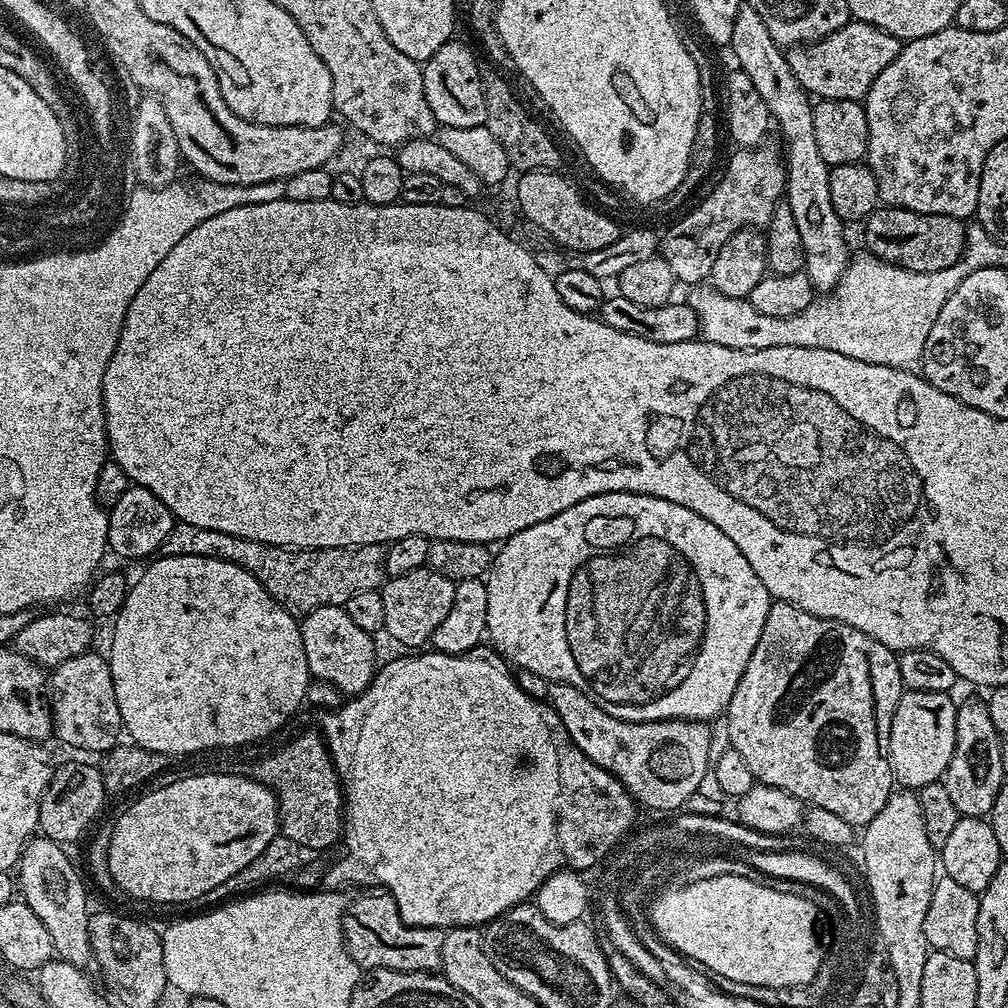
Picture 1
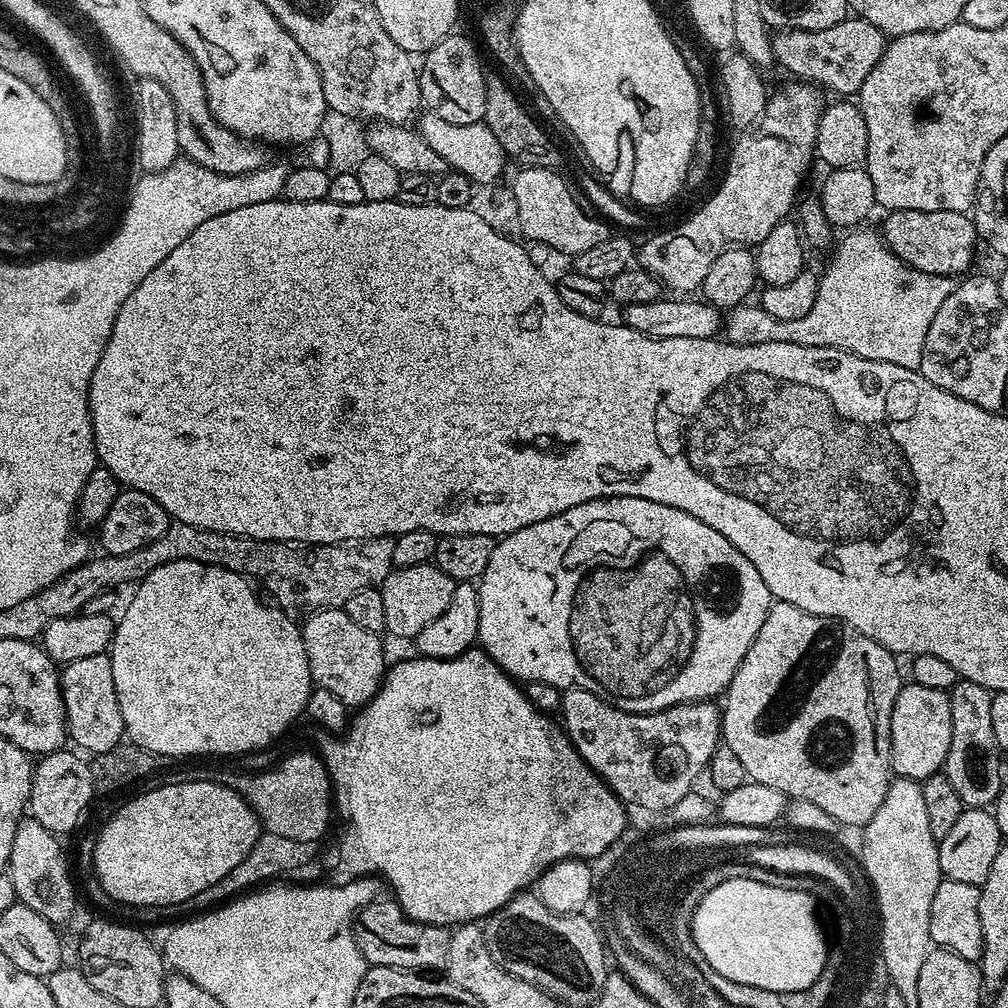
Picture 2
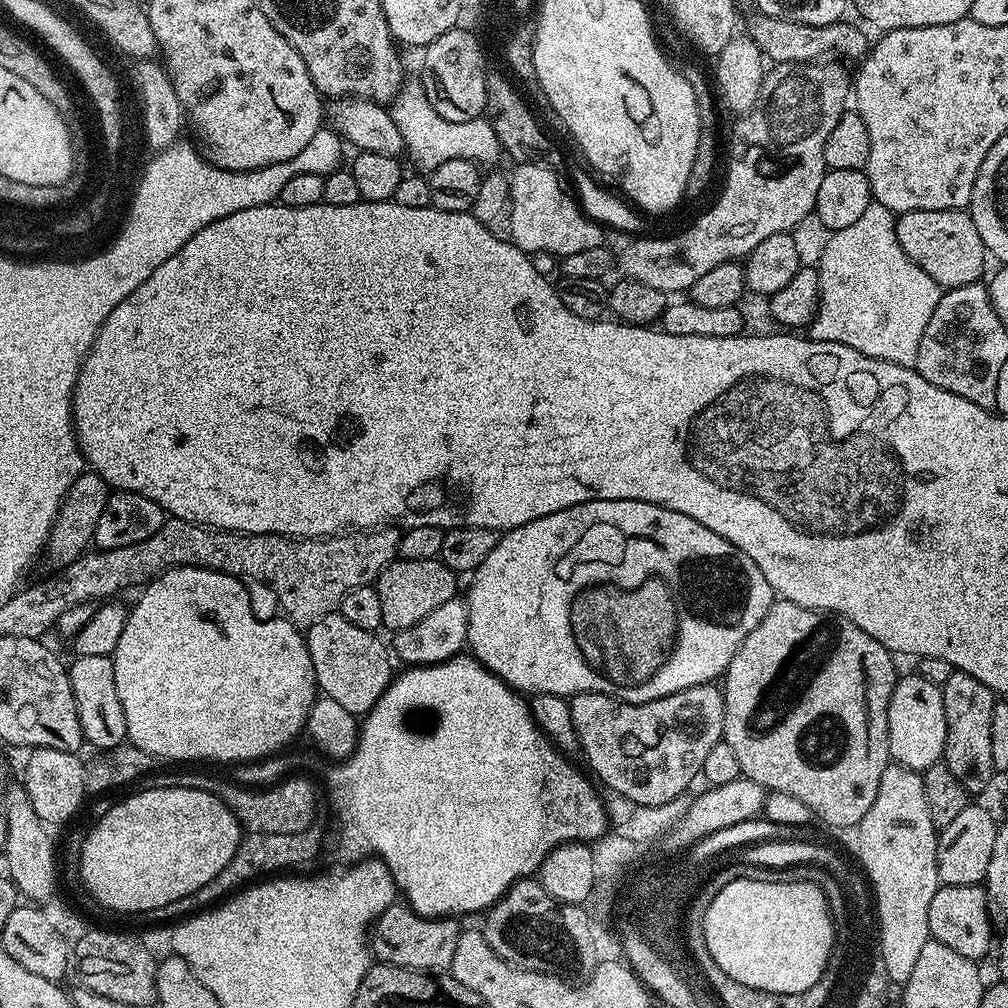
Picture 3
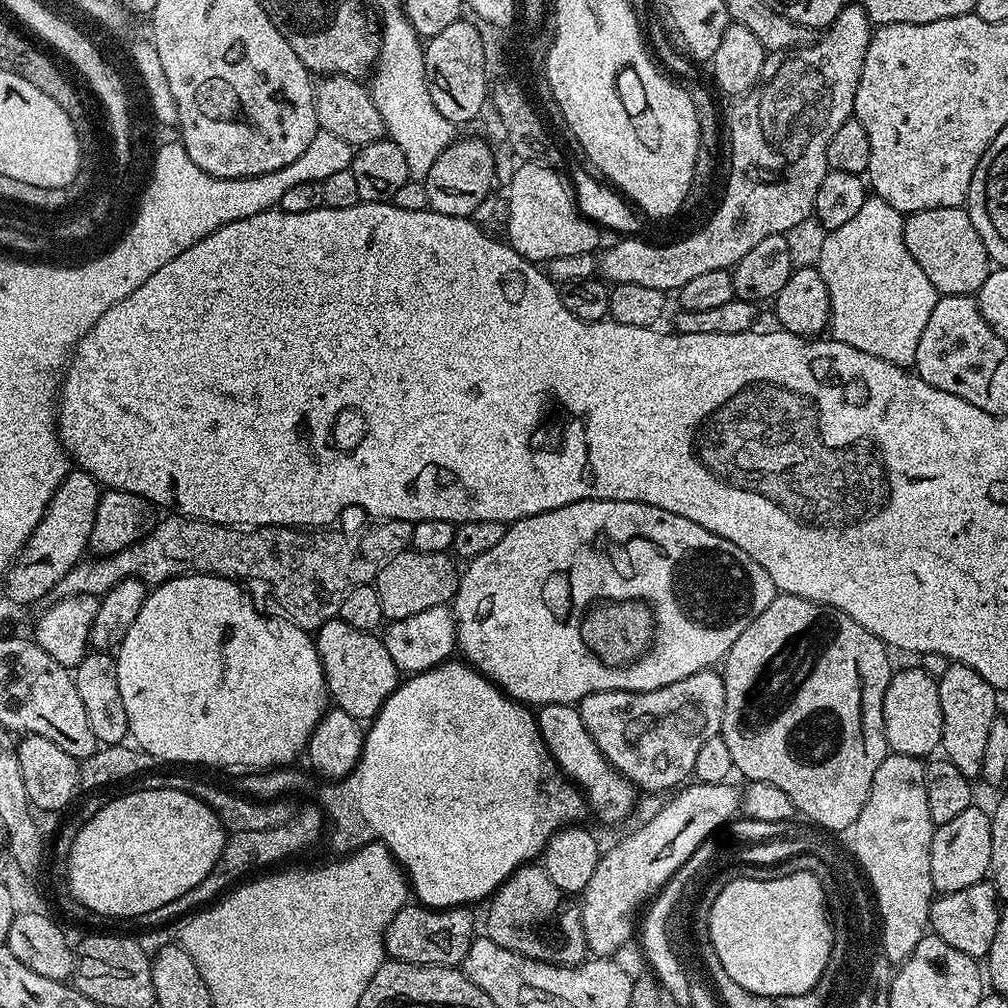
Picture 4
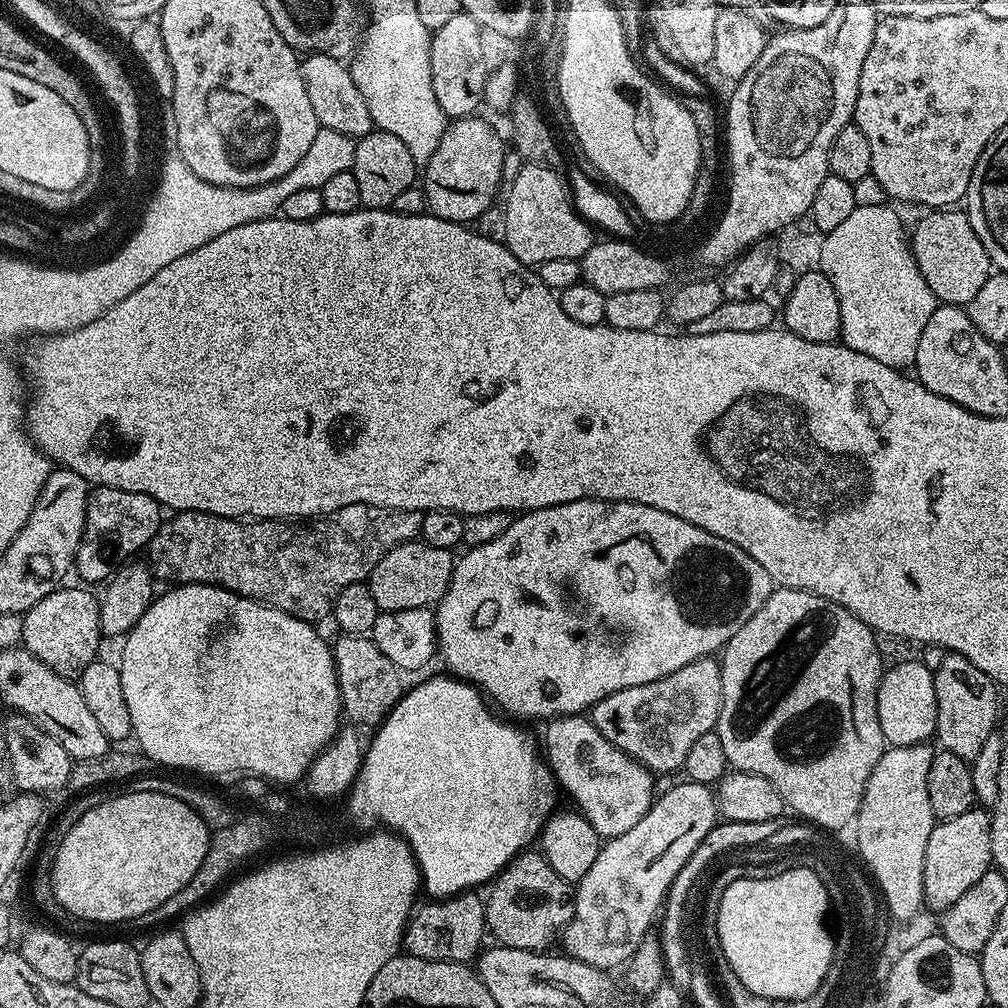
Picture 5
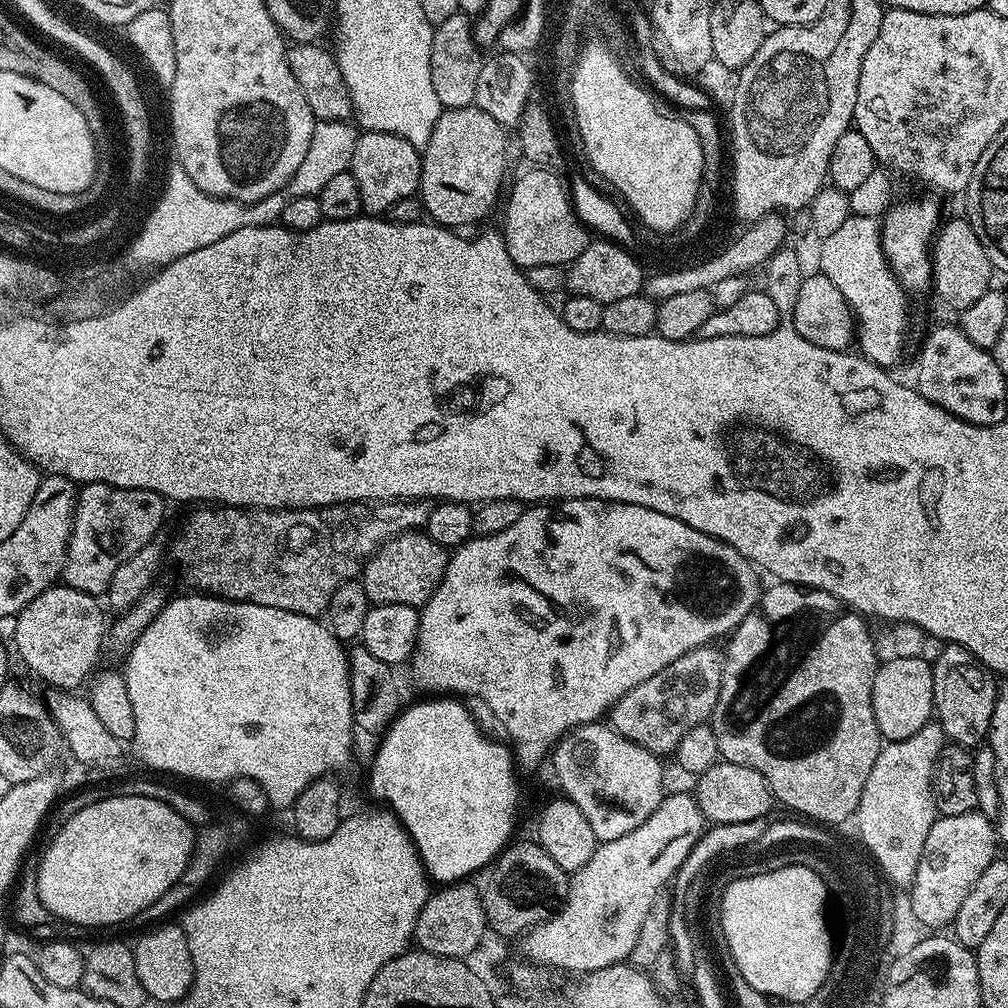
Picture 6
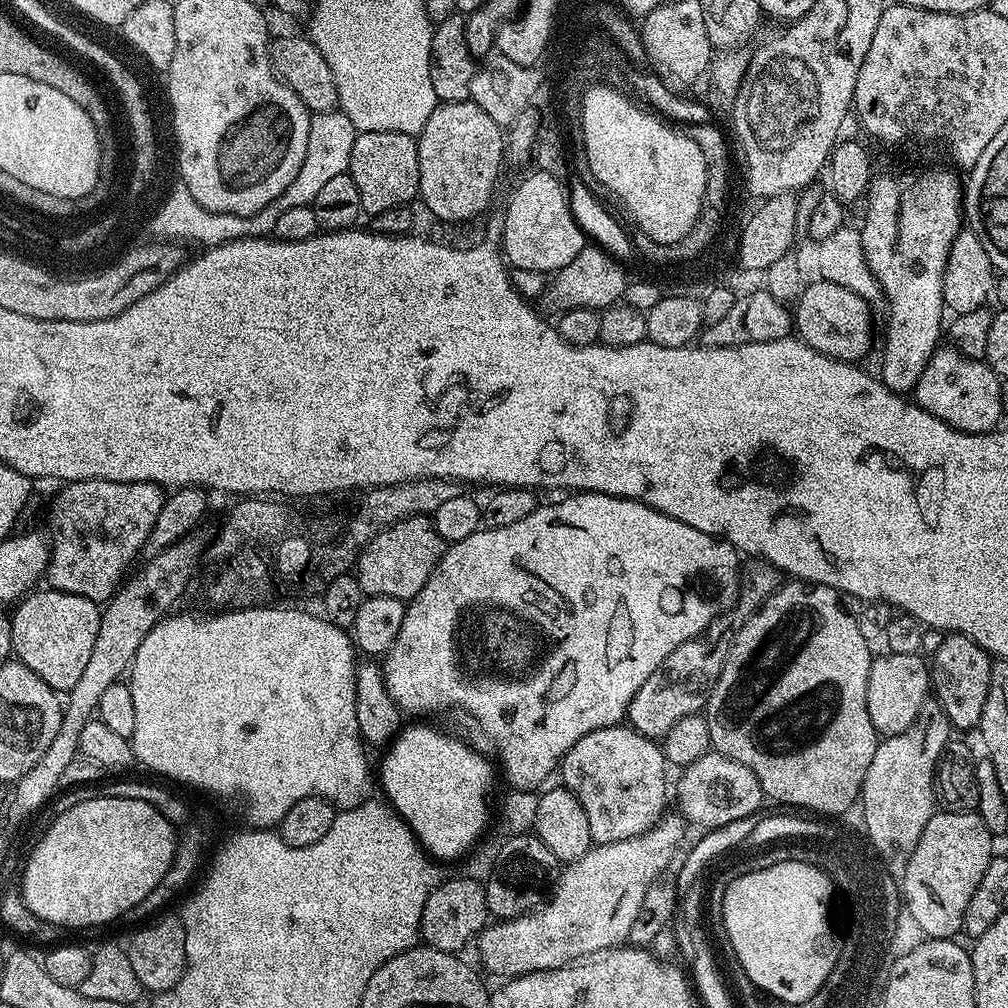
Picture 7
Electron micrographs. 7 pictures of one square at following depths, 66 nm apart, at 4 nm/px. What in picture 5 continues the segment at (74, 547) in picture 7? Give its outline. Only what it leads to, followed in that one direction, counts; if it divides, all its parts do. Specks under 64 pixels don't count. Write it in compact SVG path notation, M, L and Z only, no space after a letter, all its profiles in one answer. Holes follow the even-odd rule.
M97 487L88 497L86 526L78 546L75 571L84 580L107 581L136 551L147 549L148 543L162 523L162 506L154 498L117 488Z

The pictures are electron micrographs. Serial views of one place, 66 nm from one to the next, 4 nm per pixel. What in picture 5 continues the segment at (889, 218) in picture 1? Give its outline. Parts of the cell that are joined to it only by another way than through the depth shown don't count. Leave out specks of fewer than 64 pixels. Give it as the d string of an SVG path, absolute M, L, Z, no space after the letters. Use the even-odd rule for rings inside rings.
M932 210L924 214L924 217L917 222L916 229L913 232L911 229L910 247L922 278L926 278L926 286L930 286L940 304L968 305L974 294L982 290L986 278L994 272L992 259L986 254L986 246L982 246L982 238L974 234L974 226L970 226L970 218L964 210Z

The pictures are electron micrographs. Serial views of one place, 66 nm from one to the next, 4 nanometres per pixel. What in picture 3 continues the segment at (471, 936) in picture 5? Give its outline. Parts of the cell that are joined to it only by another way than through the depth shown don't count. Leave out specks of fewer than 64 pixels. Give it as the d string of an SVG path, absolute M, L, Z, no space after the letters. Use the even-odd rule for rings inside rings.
M407 903L392 904L370 928L370 951L381 964L393 964L399 968L415 968L418 972L431 973L444 970L454 958L458 938L462 931L461 921L456 918L420 916Z

